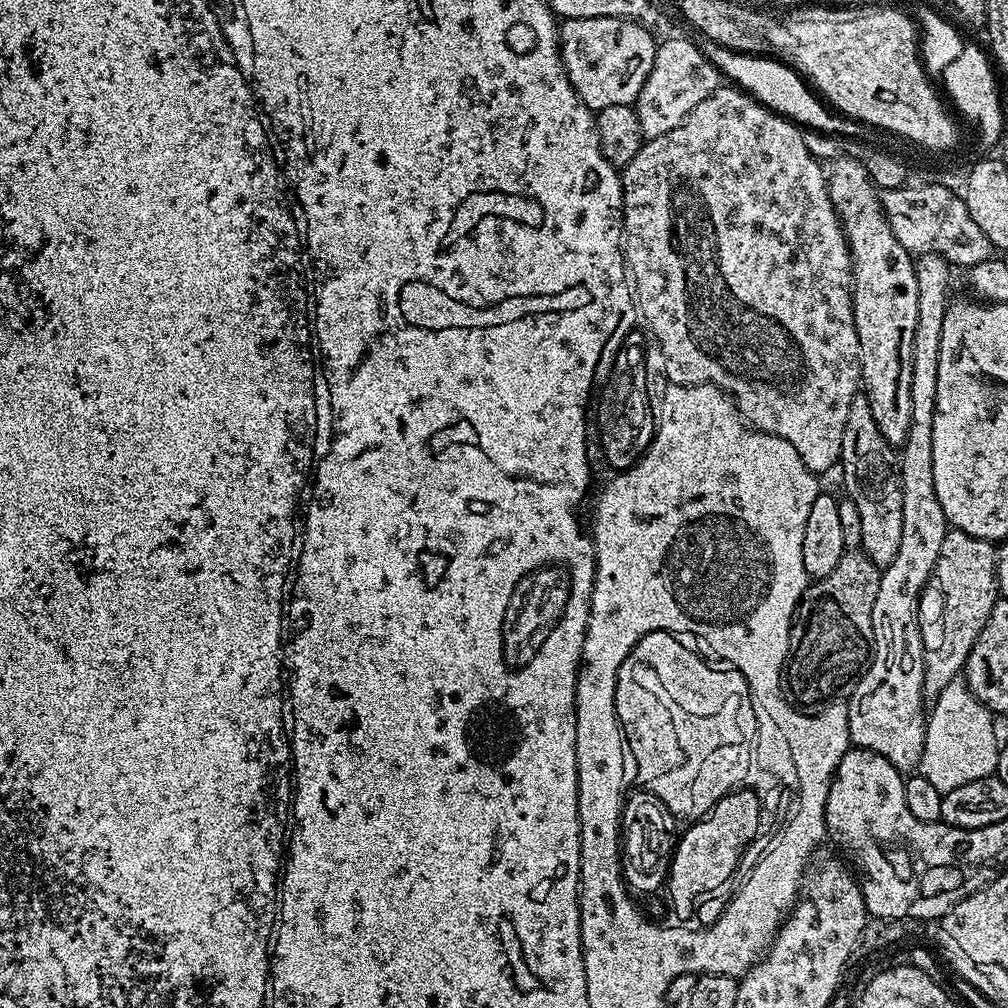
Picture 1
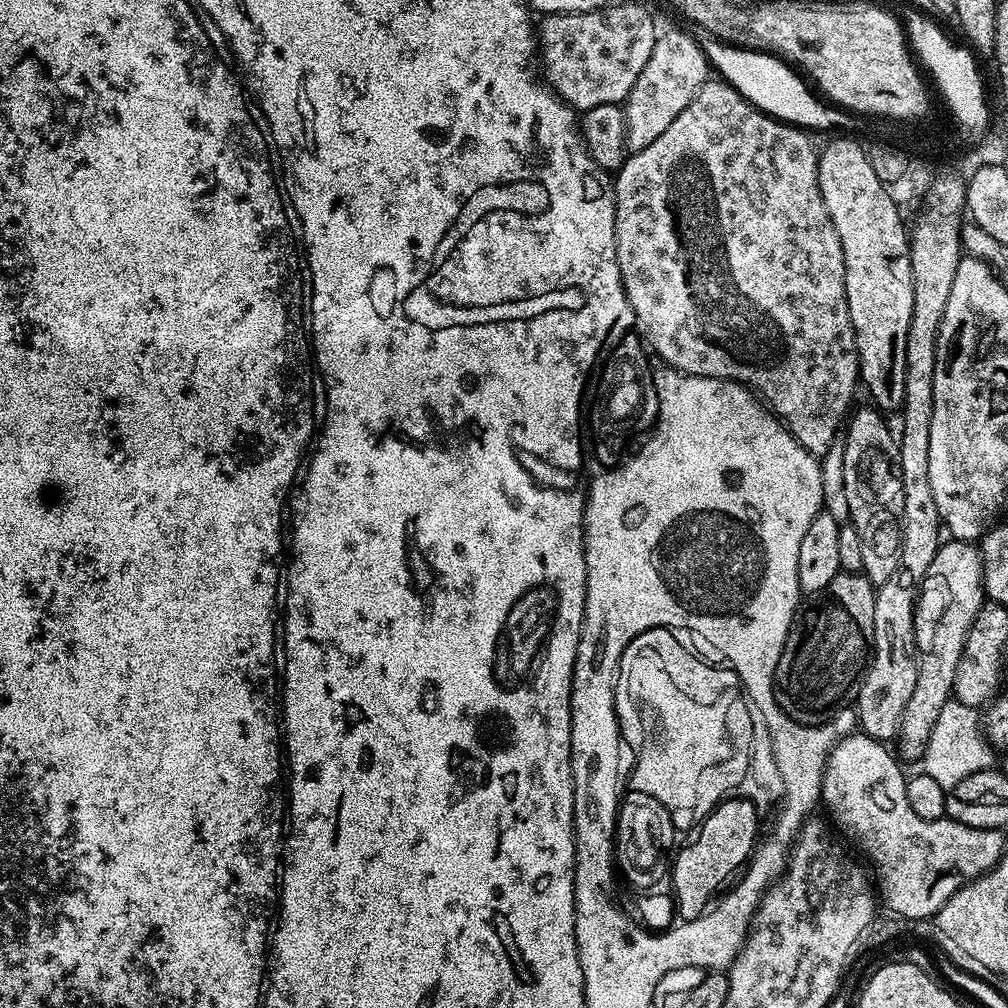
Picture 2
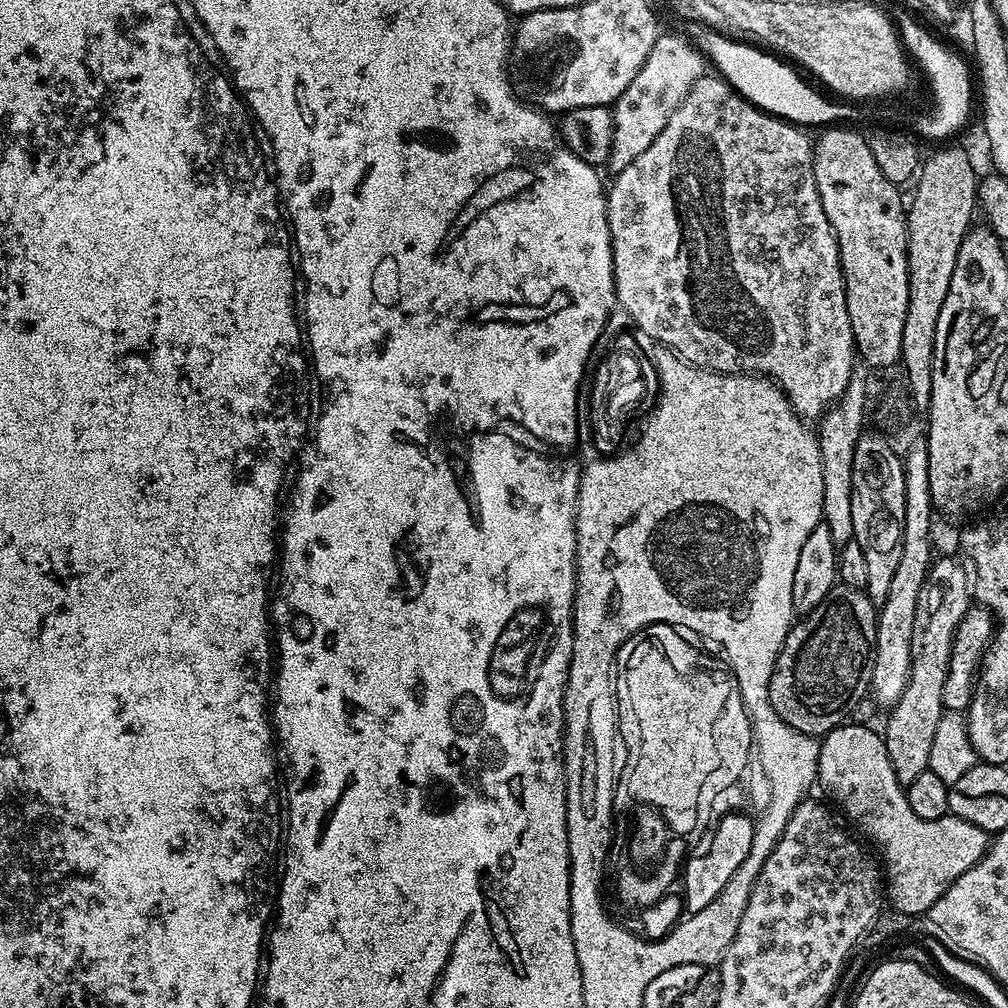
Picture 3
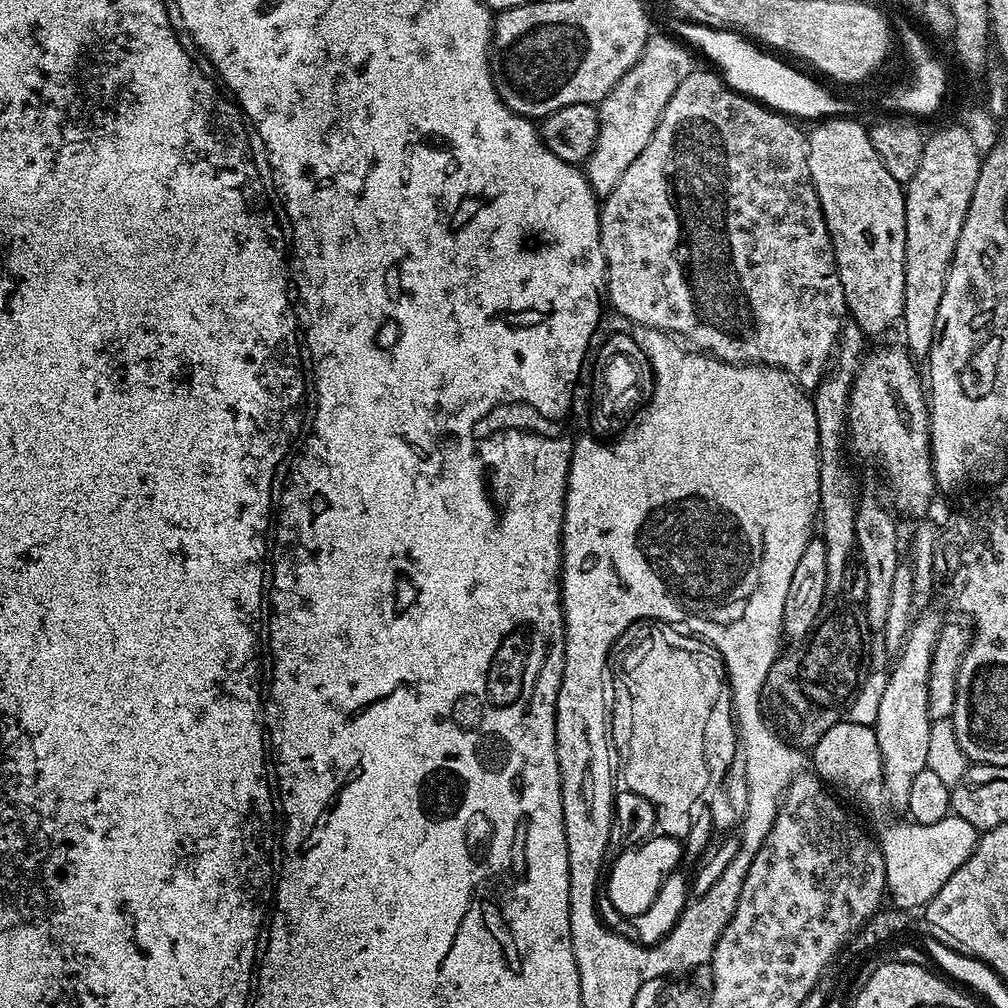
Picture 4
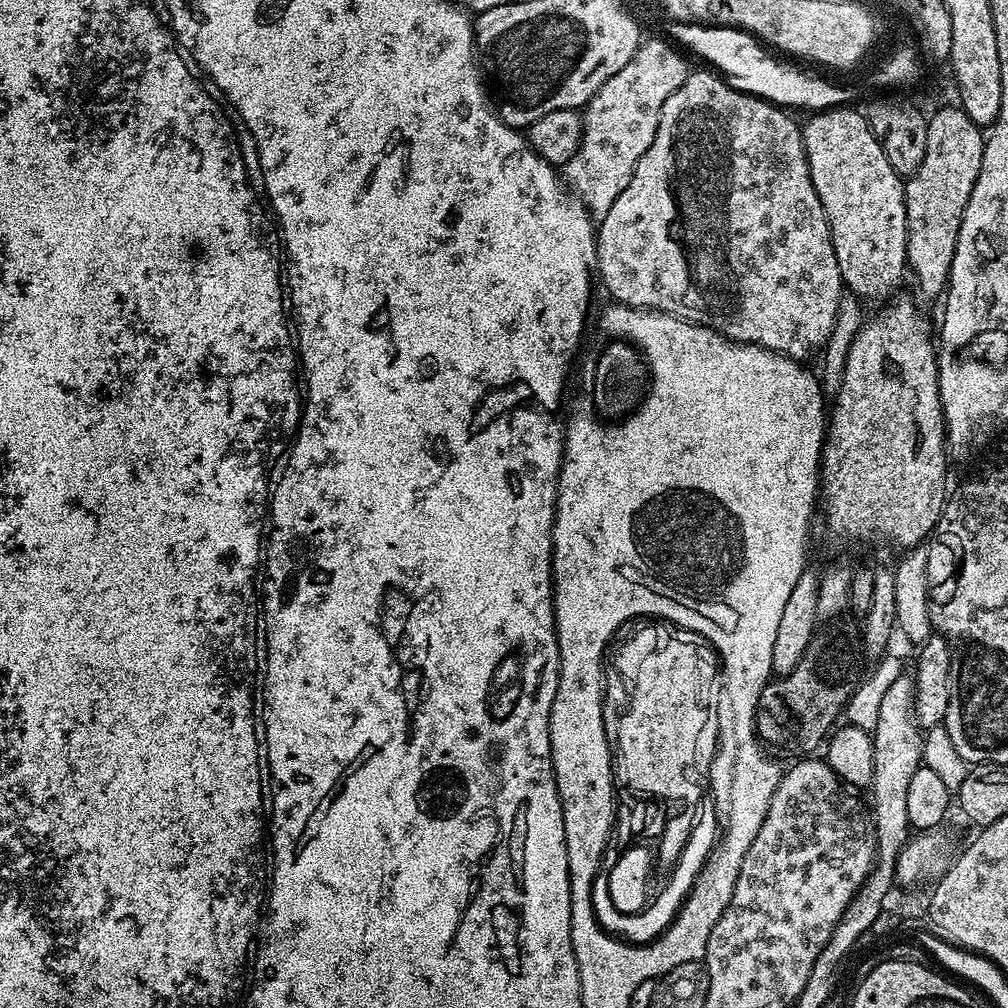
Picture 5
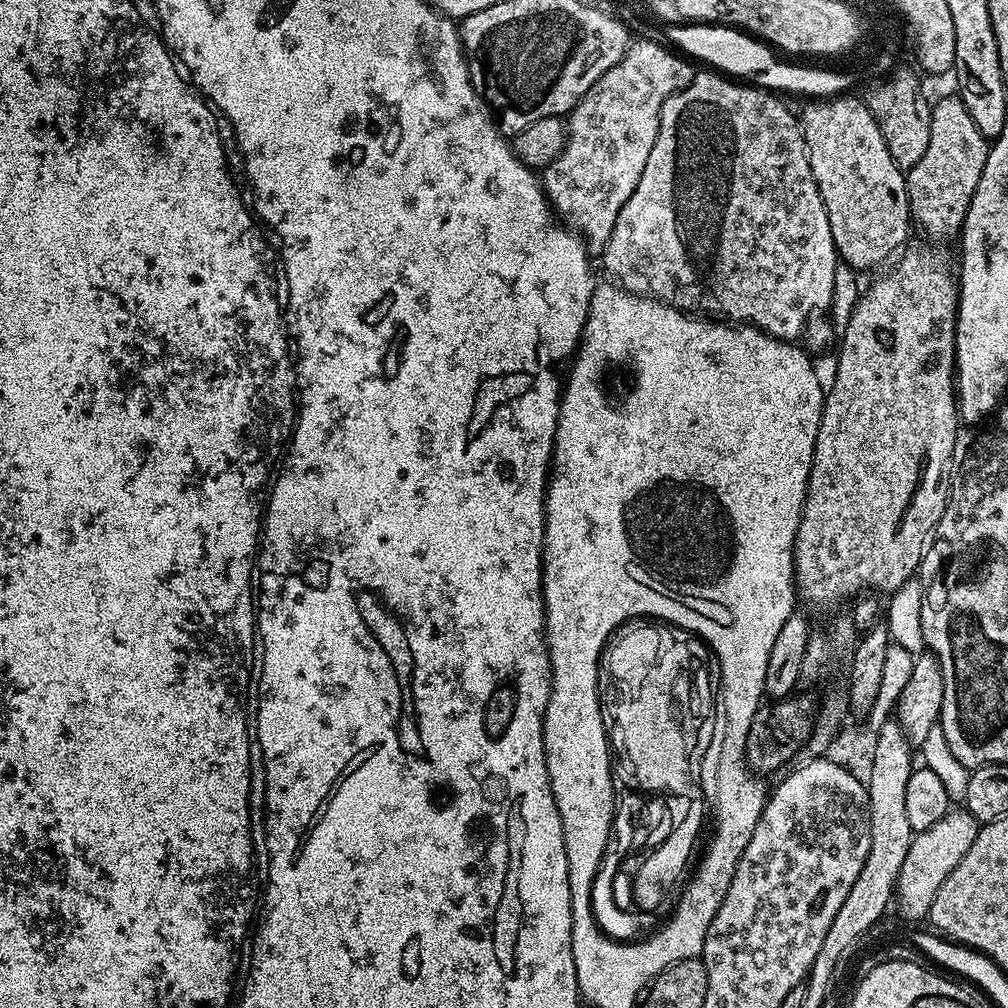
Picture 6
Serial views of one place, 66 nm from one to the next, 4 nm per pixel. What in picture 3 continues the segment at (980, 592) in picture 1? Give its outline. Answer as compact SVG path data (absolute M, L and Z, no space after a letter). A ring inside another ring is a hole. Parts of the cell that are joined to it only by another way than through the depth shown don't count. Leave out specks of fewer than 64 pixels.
M948 556L938 560L928 570L918 606L914 610L912 665L908 671L908 681L898 702L887 713L888 725L882 728L886 754L890 754L890 766L894 766L898 782L905 786L914 782L918 774L928 771L930 746L934 746L938 722L946 712L942 702L942 685L946 682L954 630L974 600L969 569L965 565L964 569L958 561Z

